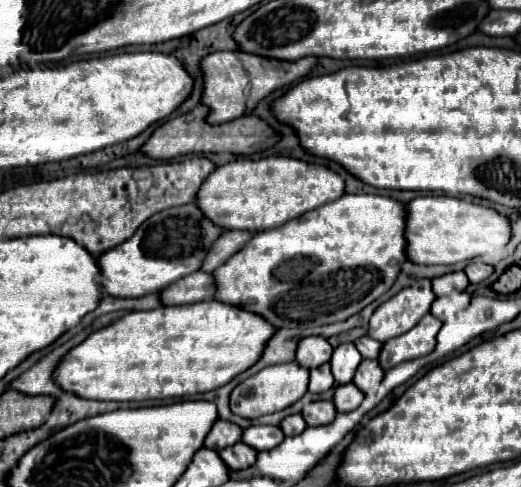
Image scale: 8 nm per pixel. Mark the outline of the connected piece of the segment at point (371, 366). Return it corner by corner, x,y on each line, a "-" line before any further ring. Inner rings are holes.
361,361
361,365
357,367
357,373
353,377
353,383
365,393
369,389
375,389
383,379
383,369
377,361

